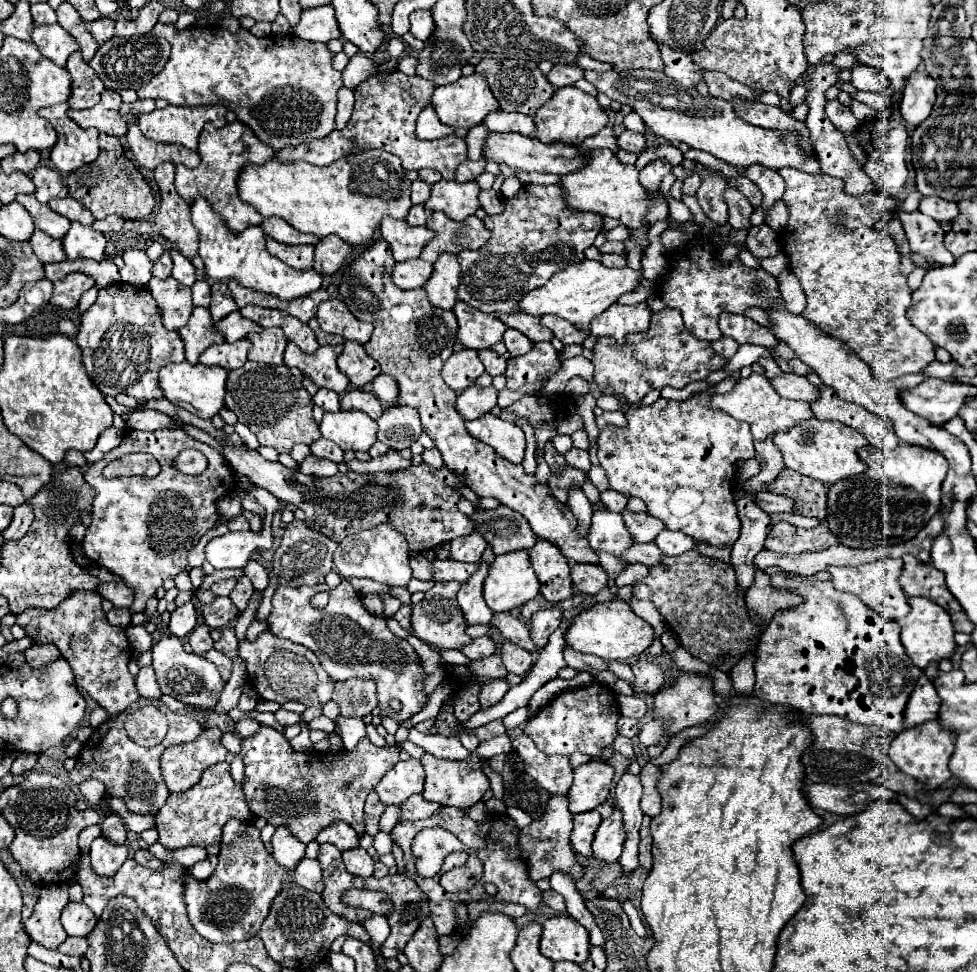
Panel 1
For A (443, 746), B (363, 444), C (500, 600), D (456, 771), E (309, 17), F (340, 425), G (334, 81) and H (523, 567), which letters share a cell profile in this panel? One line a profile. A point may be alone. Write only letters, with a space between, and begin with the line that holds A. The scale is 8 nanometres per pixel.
A
B F
C H
D
E
G

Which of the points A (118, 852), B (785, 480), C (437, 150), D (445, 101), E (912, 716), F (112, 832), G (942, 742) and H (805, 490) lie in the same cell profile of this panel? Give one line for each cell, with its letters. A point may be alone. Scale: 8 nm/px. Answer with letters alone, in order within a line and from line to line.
A
B H
C
D
E
F
G

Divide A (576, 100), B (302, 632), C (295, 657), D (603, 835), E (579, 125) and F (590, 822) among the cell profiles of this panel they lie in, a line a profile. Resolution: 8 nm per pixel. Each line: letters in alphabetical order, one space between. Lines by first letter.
A E
B
C
D
F

